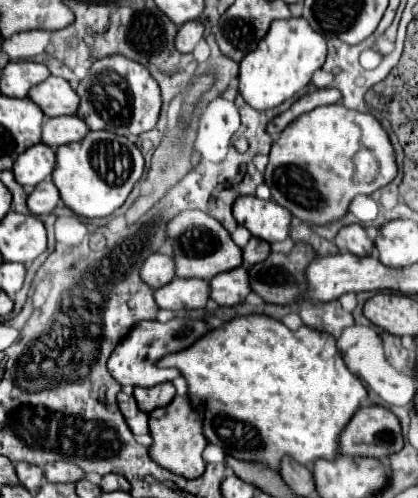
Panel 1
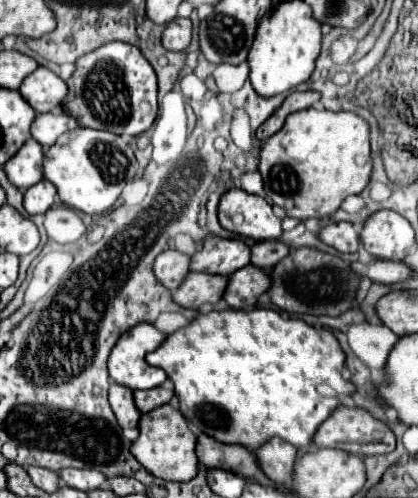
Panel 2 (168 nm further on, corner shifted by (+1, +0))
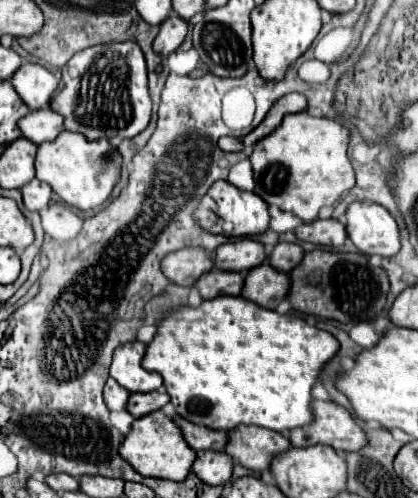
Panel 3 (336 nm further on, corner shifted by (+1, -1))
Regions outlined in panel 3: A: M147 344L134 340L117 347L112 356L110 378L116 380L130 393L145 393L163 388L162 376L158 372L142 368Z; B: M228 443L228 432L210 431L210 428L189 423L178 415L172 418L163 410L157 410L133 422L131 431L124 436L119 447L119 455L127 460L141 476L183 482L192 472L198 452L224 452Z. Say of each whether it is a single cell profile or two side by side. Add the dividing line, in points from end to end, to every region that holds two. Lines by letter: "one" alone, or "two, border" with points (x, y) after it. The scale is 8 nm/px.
A: one
B: two, border (174, 417), (173, 420), (180, 428), (182, 436), (197, 452)

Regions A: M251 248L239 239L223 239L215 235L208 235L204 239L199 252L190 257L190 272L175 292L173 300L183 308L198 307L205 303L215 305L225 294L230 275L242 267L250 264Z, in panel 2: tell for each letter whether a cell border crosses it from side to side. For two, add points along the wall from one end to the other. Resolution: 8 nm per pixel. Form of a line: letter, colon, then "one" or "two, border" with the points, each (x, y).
A: two, border (190, 272), (202, 271), (228, 277)

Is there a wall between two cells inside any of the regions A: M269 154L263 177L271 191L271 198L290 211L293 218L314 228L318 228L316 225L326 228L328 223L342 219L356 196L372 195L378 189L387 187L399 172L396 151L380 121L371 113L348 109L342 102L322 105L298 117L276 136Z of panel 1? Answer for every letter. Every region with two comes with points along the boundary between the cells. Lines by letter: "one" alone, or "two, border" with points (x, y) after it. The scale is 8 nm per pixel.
A: one

